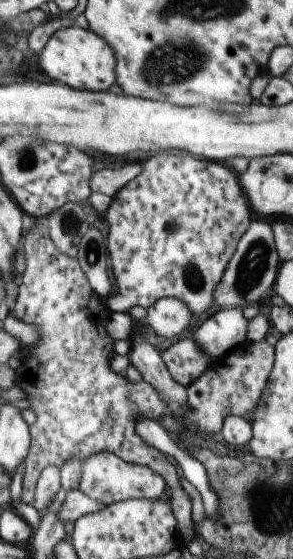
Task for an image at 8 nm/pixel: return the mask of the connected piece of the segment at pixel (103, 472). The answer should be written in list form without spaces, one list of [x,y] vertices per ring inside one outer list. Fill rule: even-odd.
[[[98,452],[85,457],[81,462],[81,476],[77,489],[90,499],[101,500],[106,506],[112,502],[129,499],[157,500],[166,493],[164,480],[142,464],[125,462],[112,452]]]

